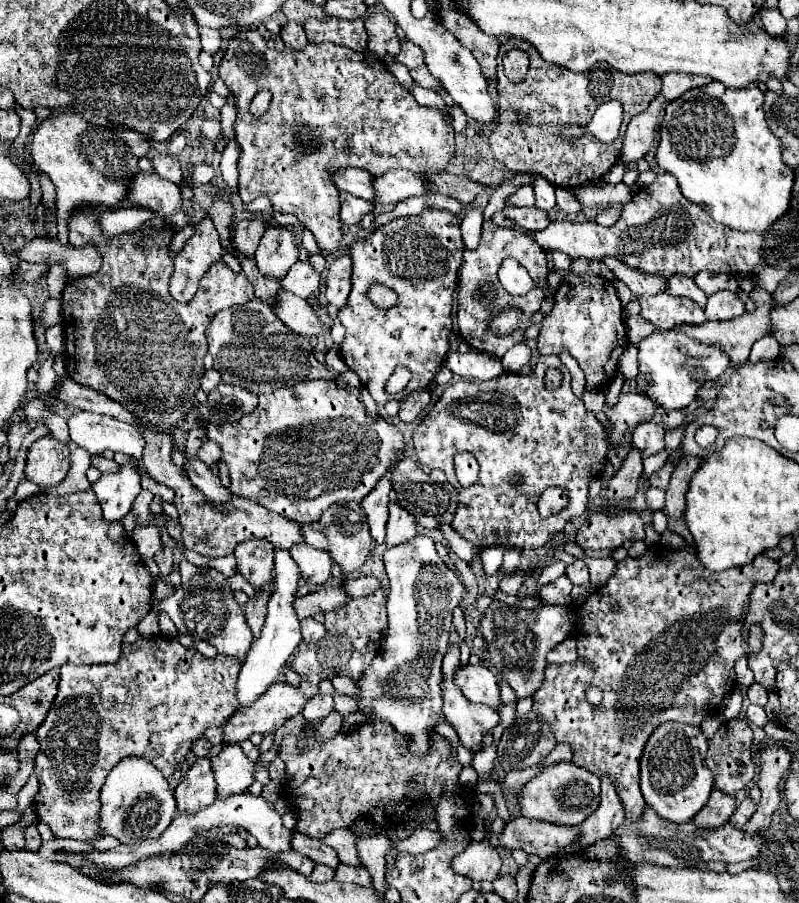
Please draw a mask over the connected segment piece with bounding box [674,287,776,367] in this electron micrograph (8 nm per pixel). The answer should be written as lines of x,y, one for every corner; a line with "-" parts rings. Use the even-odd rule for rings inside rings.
754,287
750,291
750,299
754,301
754,313
746,313
746,317
738,317
738,319
730,319
730,321
706,321
702,325
680,325
674,331
678,333
686,333
690,337
696,337
698,341
704,343
716,343
720,349
724,349
732,361
734,367
740,367
748,361
750,355
750,347
772,333
772,321
770,321
770,311
776,307
772,301
772,295
766,293
762,287

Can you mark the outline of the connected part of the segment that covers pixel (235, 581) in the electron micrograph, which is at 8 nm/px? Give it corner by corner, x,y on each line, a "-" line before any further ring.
236,573
236,575
228,577
228,585
230,585
230,589
232,589
232,591
240,589
240,591
244,591
248,597
252,597
252,595
254,595
254,589
252,589
252,585
248,585
240,573

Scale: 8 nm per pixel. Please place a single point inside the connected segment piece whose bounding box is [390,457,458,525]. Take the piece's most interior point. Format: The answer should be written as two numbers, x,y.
416,492

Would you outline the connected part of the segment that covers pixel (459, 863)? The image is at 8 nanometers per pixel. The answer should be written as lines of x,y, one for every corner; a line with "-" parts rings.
472,841
466,851
452,859
452,869
474,881
494,881
500,875
502,859
488,841

